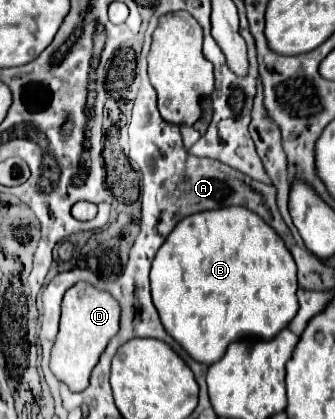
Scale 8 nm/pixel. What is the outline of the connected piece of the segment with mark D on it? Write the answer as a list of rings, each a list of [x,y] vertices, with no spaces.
[[[78,282],[72,286],[62,300],[62,318],[56,344],[52,348],[50,366],[60,382],[68,384],[72,392],[82,392],[88,386],[90,374],[104,354],[108,342],[120,330],[120,304],[110,292],[94,288],[90,282]]]

